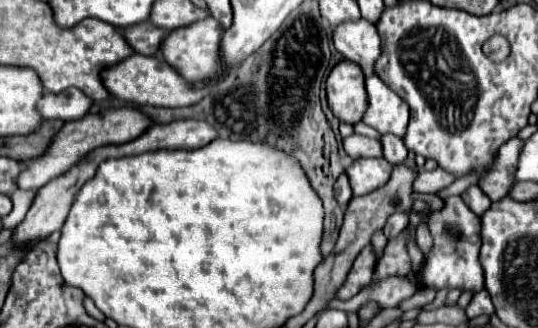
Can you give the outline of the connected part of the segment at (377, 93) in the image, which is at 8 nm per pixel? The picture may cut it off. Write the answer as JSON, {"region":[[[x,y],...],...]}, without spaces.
{"region":[[[376,75],[366,79],[366,91],[368,109],[362,121],[380,133],[392,133],[404,139],[408,127],[408,105]]]}

